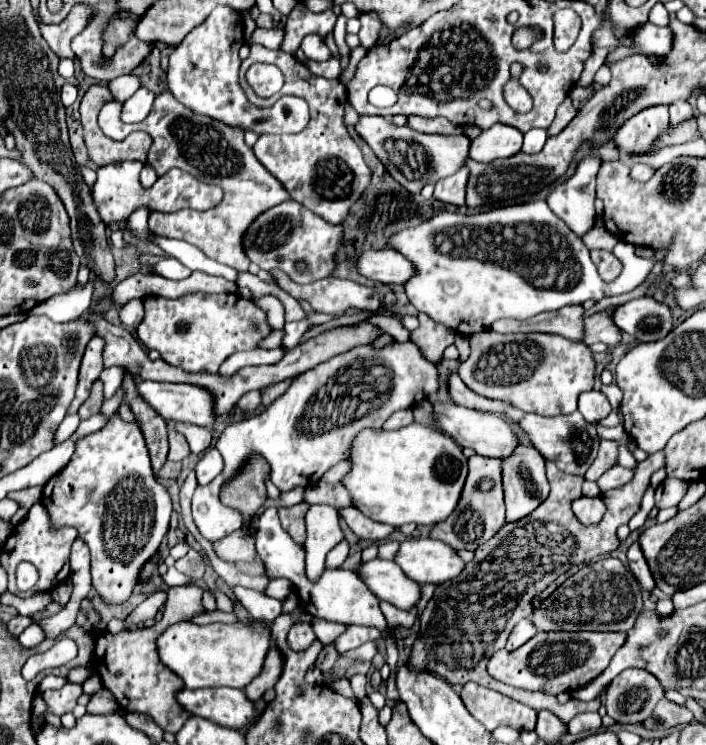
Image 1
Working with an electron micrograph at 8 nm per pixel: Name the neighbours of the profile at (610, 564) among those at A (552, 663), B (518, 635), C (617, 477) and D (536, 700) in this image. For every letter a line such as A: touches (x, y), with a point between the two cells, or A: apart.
A: touches (582, 630)
B: touches (534, 624)
C: apart
D: touches (566, 580)

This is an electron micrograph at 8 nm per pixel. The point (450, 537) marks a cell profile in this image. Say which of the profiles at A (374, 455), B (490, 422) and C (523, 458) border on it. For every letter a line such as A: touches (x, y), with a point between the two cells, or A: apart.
A: touches (459, 499)
B: touches (488, 456)
C: touches (502, 490)

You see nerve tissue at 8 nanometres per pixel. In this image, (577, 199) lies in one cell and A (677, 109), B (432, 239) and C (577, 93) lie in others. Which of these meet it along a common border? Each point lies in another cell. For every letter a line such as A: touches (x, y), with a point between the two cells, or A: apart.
A: apart
B: touches (561, 219)
C: apart

